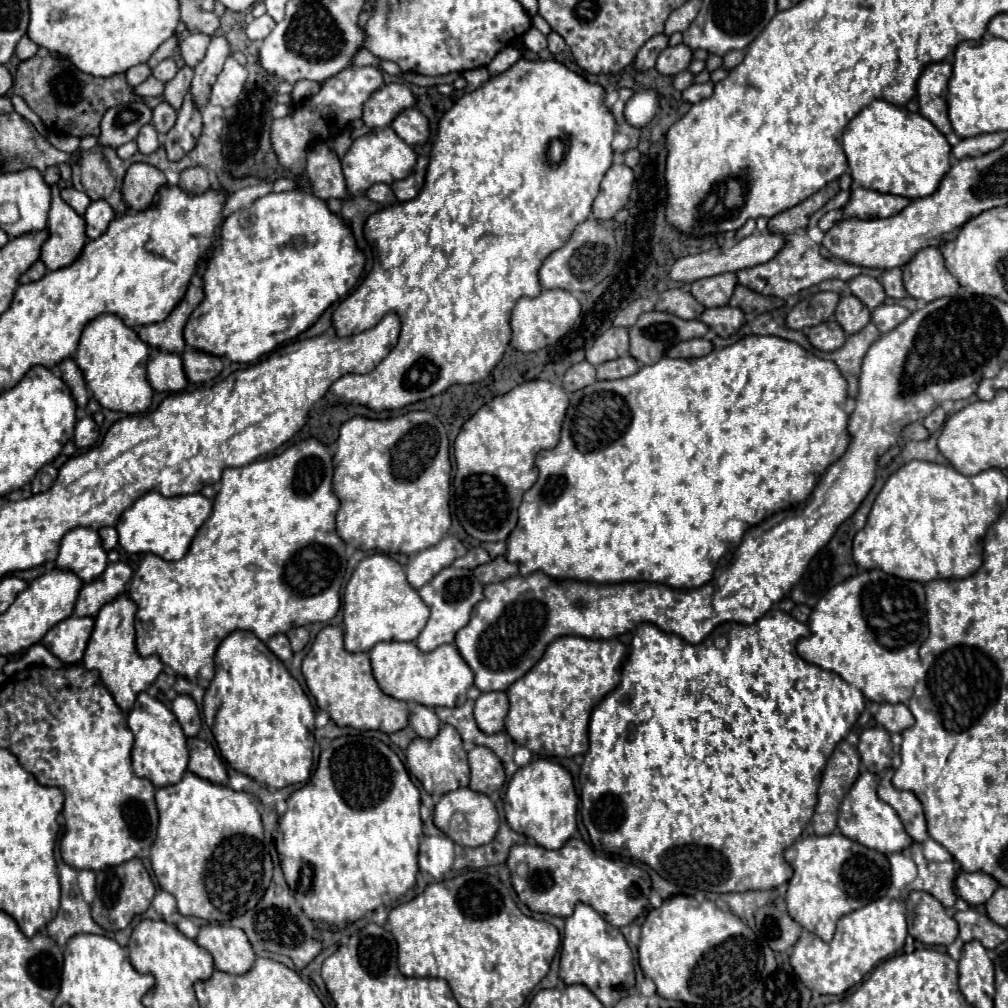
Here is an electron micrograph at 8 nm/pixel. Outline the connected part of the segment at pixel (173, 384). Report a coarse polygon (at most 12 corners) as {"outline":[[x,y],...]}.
{"outline":[[150,348],[146,378],[156,392],[188,384],[178,354]]}

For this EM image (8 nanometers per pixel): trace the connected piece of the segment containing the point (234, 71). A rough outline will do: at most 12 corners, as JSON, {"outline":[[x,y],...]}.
{"outline":[[228,56],[210,104],[238,104],[248,70]]}

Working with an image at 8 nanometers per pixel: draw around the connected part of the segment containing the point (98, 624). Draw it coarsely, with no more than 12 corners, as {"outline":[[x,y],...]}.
{"outline":[[104,604],[82,664],[98,672],[118,708],[162,672],[136,652],[136,604]]}

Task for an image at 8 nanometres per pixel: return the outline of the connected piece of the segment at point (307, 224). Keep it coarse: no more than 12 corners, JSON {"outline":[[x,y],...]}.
{"outline":[[266,194],[206,256],[184,342],[254,362],[364,270],[320,198]]}

